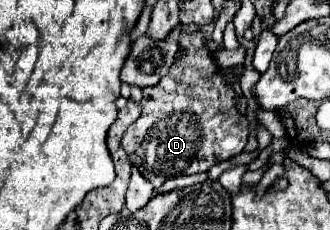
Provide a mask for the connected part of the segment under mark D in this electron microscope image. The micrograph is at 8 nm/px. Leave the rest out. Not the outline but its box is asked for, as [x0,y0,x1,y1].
[122,25,248,189]

